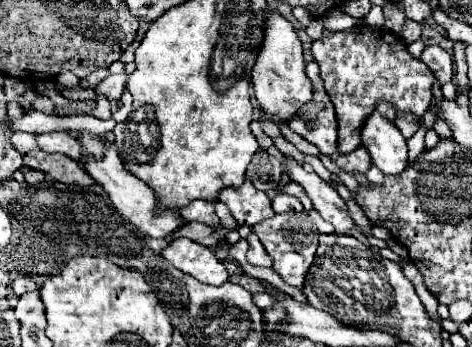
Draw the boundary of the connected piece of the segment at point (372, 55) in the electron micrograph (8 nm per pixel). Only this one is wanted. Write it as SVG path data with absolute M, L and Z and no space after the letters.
M355 26L343 32L325 30L319 40L311 46L313 60L321 68L321 78L325 84L325 92L329 94L335 114L337 114L337 150L339 154L349 154L357 150L361 144L359 132L361 122L381 100L389 100L395 104L397 112L413 112L423 116L431 102L431 84L435 80L433 72L421 60L415 60L403 40L385 28L371 26Z

